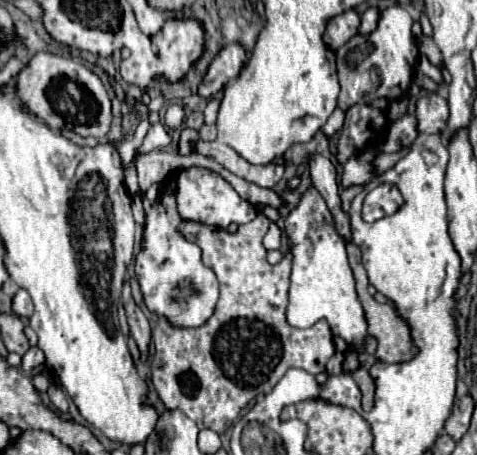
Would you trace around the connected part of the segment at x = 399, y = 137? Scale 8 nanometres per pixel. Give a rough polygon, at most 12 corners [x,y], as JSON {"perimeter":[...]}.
{"perimeter":[[415,114],[389,126],[381,150],[399,152],[411,146],[419,132]]}

